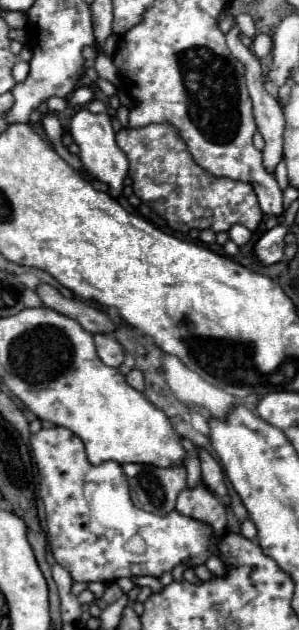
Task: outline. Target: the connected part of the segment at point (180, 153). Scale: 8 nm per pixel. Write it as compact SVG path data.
M151 123L139 129L121 129L117 133L117 145L129 159L129 175L133 179L133 193L151 207L159 217L165 217L169 227L177 233L189 233L191 229L229 231L241 223L255 231L263 219L257 203L257 195L249 183L215 177L201 169L177 129L169 123Z

